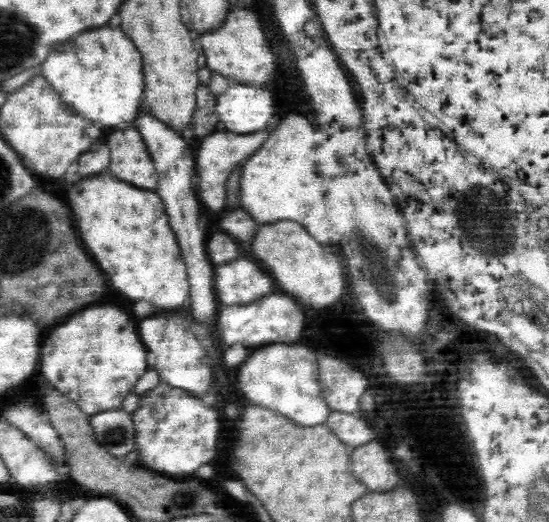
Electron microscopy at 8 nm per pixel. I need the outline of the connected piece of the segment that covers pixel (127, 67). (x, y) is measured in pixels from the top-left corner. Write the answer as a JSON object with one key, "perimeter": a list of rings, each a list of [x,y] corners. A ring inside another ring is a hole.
{"perimeter":[[[109,26],[97,27],[93,32],[84,32],[74,37],[77,44],[65,41],[57,43],[41,64],[40,75],[51,84],[57,94],[63,96],[63,102],[71,104],[81,116],[91,120],[102,129],[115,126],[131,126],[137,113],[144,108],[142,94],[144,76],[142,58],[134,42],[121,32],[121,28]],[[95,44],[103,48],[103,60],[93,68],[83,68],[77,58],[77,48],[91,54]]]}

